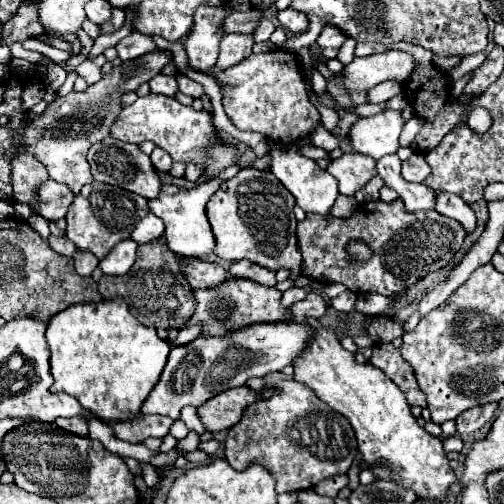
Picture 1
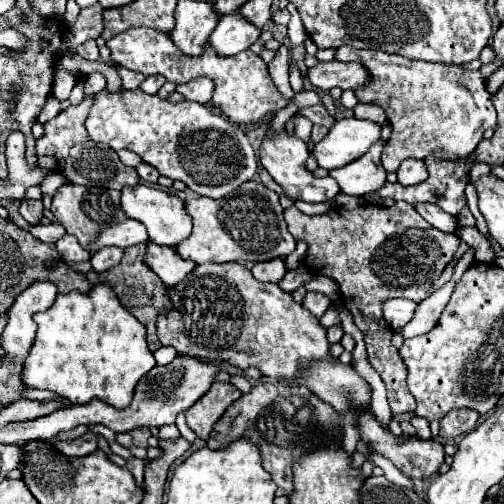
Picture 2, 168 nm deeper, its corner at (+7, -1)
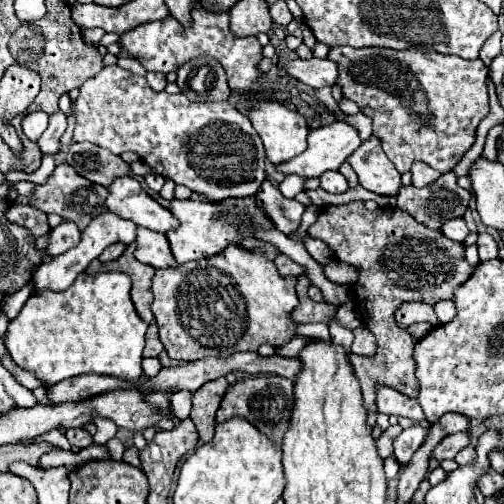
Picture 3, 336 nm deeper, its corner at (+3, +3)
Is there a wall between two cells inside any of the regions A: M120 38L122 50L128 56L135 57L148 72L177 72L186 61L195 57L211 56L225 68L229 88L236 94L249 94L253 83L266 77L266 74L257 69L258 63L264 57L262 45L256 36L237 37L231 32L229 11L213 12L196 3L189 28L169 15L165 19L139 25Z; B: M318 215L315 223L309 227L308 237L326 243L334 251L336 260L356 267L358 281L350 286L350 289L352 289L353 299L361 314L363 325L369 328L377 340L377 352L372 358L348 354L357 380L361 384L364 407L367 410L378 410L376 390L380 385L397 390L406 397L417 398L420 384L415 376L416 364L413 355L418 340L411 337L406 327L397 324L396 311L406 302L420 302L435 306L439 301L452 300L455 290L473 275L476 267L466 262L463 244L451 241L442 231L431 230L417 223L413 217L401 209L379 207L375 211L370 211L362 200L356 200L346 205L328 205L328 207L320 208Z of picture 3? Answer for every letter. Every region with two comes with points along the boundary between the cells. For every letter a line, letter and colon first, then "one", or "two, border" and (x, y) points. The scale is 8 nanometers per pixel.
A: one
B: one

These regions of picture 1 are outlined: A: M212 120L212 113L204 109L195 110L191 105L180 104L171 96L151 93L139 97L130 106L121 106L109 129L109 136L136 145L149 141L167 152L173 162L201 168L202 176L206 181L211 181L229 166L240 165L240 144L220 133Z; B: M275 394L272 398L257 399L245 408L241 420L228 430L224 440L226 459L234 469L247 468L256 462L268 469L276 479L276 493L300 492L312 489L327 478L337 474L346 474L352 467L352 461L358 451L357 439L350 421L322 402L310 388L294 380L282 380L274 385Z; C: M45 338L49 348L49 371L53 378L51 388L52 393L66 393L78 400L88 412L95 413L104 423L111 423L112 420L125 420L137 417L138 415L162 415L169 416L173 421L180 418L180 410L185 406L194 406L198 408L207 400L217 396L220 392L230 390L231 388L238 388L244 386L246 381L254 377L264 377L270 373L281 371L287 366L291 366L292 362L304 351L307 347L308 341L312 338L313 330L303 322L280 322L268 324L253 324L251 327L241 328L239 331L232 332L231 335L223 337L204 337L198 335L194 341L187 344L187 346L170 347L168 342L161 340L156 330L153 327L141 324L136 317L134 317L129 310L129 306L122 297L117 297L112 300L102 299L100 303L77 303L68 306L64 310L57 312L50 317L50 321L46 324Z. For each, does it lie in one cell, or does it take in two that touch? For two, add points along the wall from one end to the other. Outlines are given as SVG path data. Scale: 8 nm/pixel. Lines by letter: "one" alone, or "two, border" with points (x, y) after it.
A: one
B: one
C: two, border (171, 347), (159, 377), (140, 405), (139, 414)

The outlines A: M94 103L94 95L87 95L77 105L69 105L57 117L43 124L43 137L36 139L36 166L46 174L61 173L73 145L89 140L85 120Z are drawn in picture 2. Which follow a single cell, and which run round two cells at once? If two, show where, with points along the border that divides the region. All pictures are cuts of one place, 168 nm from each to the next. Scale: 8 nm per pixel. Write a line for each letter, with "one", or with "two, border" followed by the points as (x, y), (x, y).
A: one

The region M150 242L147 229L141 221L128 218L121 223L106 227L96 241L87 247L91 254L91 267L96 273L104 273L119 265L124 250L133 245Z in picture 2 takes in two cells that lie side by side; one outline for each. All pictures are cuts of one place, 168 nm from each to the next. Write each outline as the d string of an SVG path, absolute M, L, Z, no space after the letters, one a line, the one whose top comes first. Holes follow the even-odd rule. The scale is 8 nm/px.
M128 218L121 223L106 227L104 232L99 233L96 241L87 247L86 250L90 254L99 251L99 249L116 246L125 250L133 245L150 242L147 229L141 221Z
M108 246L91 254L91 267L96 273L104 273L119 265L123 257L124 250L121 247Z

